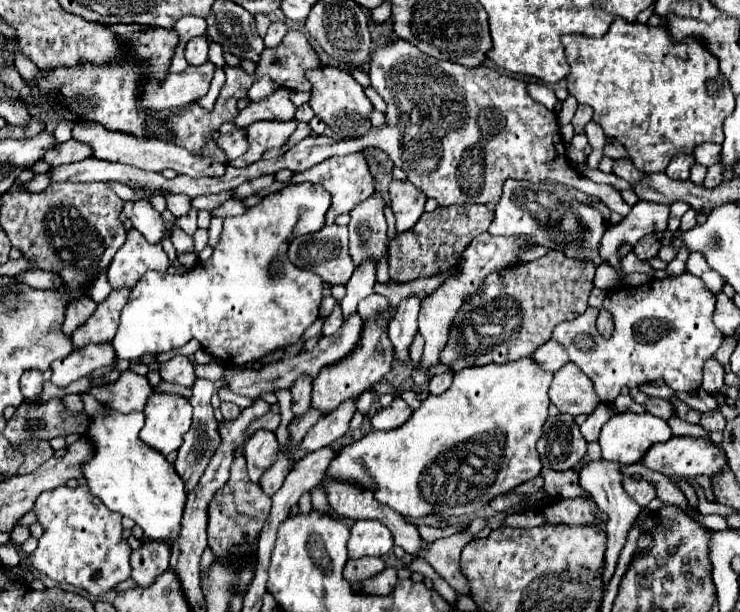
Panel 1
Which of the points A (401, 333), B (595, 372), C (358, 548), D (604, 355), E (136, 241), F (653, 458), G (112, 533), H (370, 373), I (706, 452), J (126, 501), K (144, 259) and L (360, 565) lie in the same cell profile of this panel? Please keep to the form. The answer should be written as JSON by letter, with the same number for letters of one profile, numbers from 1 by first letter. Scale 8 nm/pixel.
{"A":1,"B":2,"C":3,"D":2,"E":4,"F":5,"G":6,"H":7,"I":5,"J":8,"K":4,"L":9}

